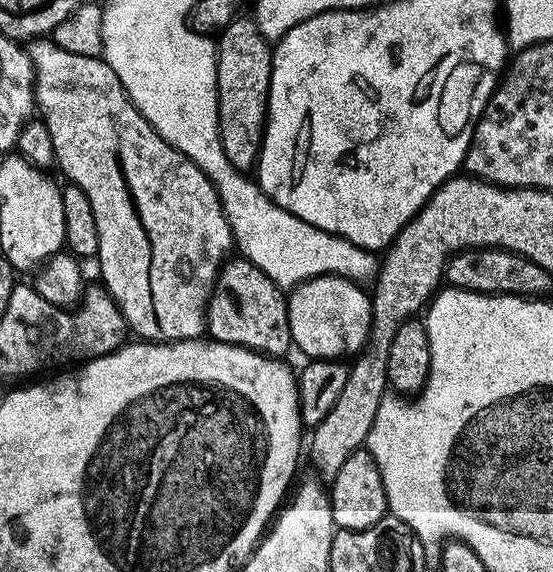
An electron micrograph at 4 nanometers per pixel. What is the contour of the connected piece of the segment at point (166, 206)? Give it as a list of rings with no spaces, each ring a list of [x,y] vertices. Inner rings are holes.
[[[35,39],[30,42],[29,56],[31,66],[35,72],[35,103],[38,106],[38,116],[45,123],[49,131],[49,139],[53,139],[55,152],[55,165],[57,169],[67,176],[66,180],[83,191],[93,209],[93,219],[97,223],[97,243],[99,252],[99,273],[103,276],[102,288],[117,303],[121,315],[127,320],[127,328],[136,338],[147,343],[170,343],[172,341],[194,341],[204,336],[207,327],[207,302],[211,300],[211,292],[215,290],[215,283],[219,280],[221,266],[228,260],[233,249],[231,228],[225,219],[225,211],[219,202],[219,193],[214,183],[194,165],[189,158],[182,157],[180,153],[137,111],[135,104],[127,98],[127,92],[121,87],[121,79],[104,61],[102,56],[90,57],[89,55],[73,54],[72,51],[63,50],[53,39]]]

